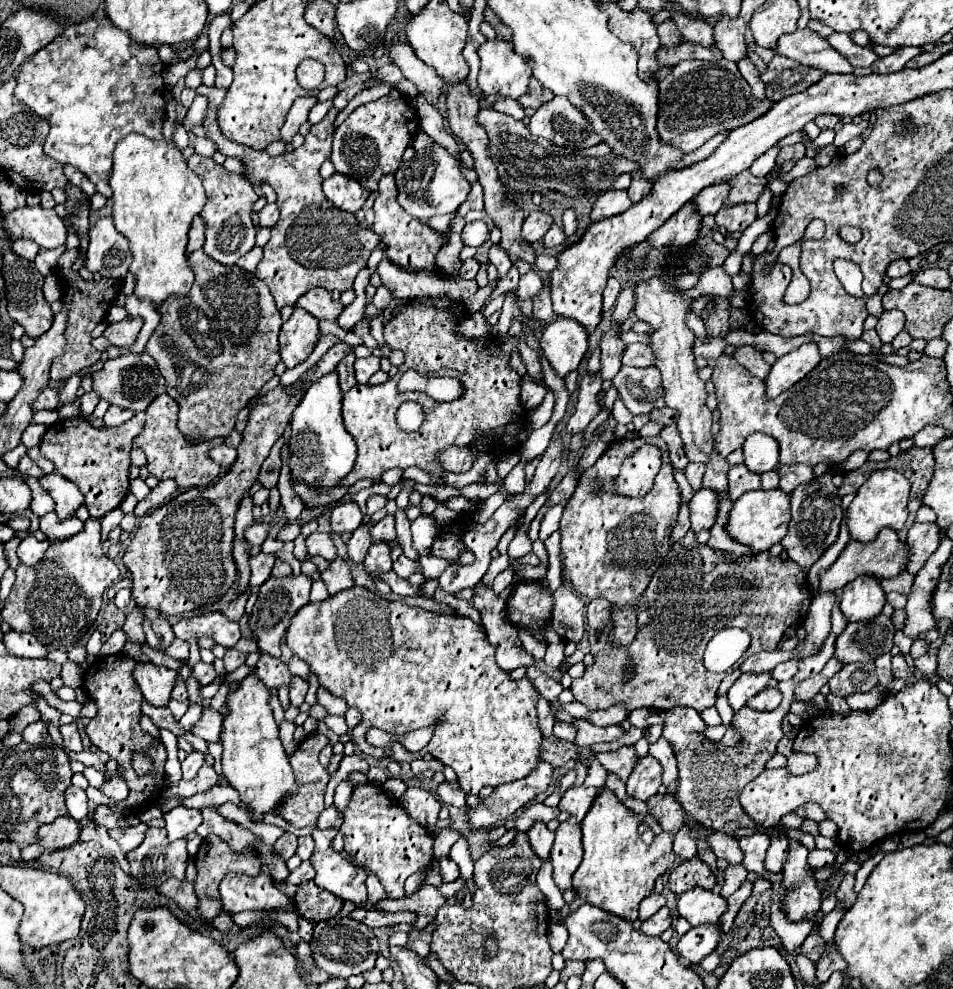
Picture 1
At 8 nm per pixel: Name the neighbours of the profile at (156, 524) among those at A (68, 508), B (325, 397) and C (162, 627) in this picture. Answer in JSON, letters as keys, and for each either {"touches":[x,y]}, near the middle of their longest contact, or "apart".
{"A":"apart","B":{"touches":[294,408]},"C":{"touches":[163,615]}}

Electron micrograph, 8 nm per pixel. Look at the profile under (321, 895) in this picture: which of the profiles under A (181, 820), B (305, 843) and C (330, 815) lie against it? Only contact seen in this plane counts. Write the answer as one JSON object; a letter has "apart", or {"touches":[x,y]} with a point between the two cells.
{"A":"apart","B":"apart","C":"apart"}

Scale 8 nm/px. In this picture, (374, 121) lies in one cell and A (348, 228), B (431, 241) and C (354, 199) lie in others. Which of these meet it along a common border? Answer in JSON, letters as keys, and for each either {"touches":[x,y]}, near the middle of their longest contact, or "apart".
{"A":{"touches":[331,143]},"B":{"touches":[381,177]},"C":{"touches":[354,179]}}

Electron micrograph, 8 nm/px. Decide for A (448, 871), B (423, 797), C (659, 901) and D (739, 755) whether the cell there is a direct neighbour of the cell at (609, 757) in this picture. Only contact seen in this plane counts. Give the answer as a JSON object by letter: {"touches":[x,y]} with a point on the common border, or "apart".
{"A":"apart","B":"apart","C":"apart","D":"apart"}

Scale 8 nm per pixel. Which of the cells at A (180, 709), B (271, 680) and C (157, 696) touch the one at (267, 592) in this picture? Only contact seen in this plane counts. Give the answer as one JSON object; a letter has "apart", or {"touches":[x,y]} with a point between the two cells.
{"A":"apart","B":{"touches":[271,655]},"C":"apart"}

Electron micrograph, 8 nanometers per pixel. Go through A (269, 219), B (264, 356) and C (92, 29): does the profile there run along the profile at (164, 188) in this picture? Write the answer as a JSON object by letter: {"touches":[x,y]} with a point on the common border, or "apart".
{"A":"apart","B":{"touches":[190,286]},"C":{"touches":[114,150]}}

